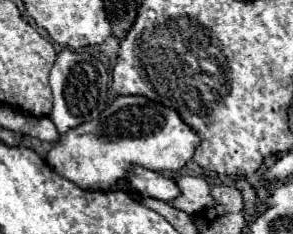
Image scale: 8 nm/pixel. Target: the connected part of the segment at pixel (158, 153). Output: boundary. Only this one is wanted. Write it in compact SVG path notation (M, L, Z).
M117 96L111 106L107 106L97 120L79 124L71 128L65 136L61 136L55 146L47 152L45 162L63 178L75 182L85 190L109 190L117 180L129 174L131 166L143 166L147 170L163 172L163 170L181 170L187 160L193 158L193 152L201 138L179 118L179 114L171 108L165 108L159 102L151 102L143 96Z

